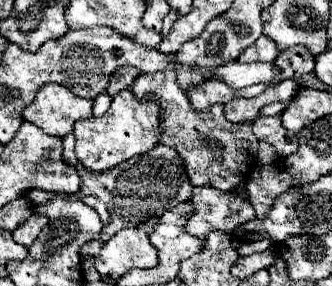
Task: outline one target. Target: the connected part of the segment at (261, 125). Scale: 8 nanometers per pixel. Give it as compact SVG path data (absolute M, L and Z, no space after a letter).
M260 116L260 118L256 118L252 132L256 134L258 140L268 142L276 150L276 154L282 156L282 158L286 158L286 156L290 156L290 154L294 154L298 150L296 134L288 132L282 126L280 116L270 116L270 118Z

